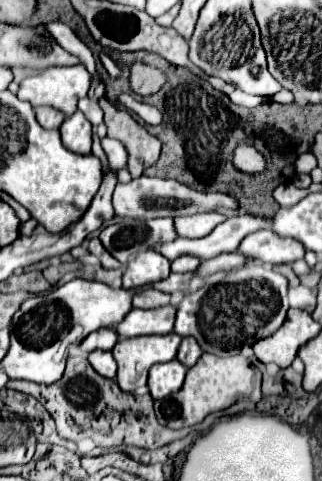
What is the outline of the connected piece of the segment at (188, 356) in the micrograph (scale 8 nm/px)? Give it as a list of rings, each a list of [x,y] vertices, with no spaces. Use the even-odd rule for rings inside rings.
[[[184,337],[178,349],[178,359],[182,361],[182,365],[192,367],[200,357],[202,357],[202,347],[198,345],[198,341],[194,337]]]

